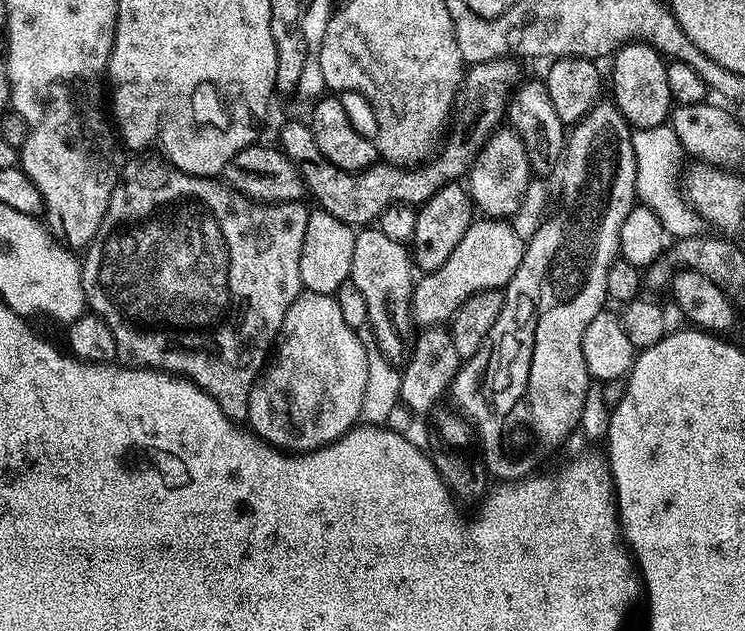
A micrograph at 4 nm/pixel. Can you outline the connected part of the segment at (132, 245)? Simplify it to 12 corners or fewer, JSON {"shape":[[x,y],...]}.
{"shape":[[125,163],[82,256],[130,368],[244,422],[307,203]]}

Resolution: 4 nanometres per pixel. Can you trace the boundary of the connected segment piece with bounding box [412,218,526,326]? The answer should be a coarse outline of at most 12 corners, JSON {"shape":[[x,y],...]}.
{"shape":[[473,219],[412,289],[417,325],[447,325],[466,298],[508,287],[526,243]]}

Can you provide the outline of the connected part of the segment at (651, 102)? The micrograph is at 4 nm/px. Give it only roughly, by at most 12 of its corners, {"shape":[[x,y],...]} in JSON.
{"shape":[[645,42],[611,57],[612,96],[633,129],[674,107],[665,57]]}

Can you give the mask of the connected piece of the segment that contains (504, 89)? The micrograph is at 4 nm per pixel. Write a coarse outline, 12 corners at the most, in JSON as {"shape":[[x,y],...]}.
{"shape":[[515,59],[474,64],[452,103],[448,141],[415,166],[336,168],[311,127],[279,147],[323,211],[371,225],[469,175],[505,119]]}

